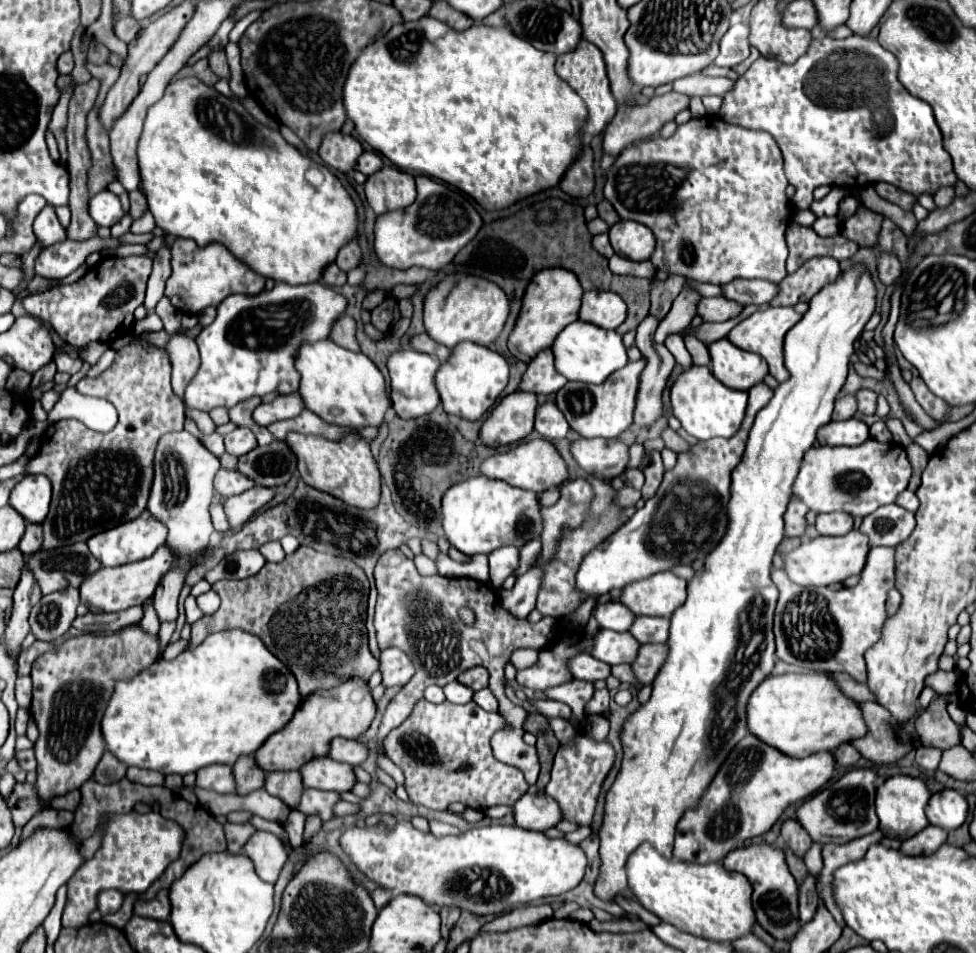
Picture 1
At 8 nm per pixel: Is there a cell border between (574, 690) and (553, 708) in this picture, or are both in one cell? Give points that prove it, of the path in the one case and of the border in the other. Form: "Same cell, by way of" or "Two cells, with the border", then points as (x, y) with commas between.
Two cells, with the border (547, 700), (561, 701), (562, 703), (568, 705), (568, 707), (570, 707), (570, 709), (572, 710), (572, 716), (570, 720), (568, 720)

